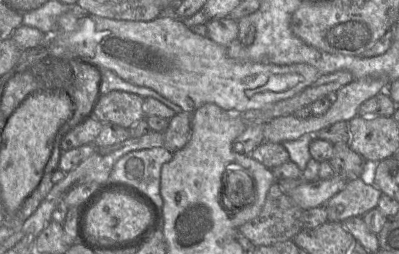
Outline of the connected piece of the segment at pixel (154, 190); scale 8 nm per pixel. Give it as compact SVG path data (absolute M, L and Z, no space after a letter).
M164 147L131 151L122 156L113 166L107 184L137 191L151 200L157 207L160 218L158 230L163 232L160 194L162 166L172 159L173 154Z

